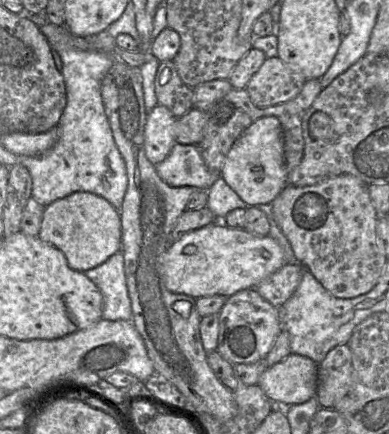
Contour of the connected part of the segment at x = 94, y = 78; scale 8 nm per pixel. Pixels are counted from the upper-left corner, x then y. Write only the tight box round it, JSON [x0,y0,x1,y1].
[19,30,128,213]

